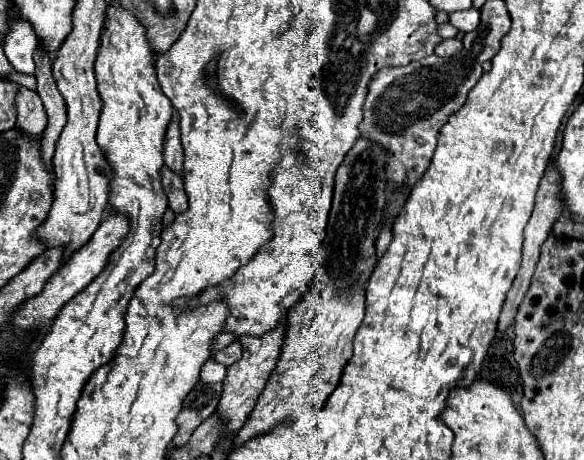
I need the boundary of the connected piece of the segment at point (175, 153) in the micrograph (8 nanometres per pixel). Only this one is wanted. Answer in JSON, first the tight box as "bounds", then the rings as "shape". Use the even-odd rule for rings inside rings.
{"bounds":[163,117,183,175],"shape":[[[177,117],[167,127],[167,135],[165,135],[165,143],[163,143],[163,159],[165,159],[165,167],[169,167],[173,173],[181,175],[181,171],[183,171],[183,147],[181,147]]]}

